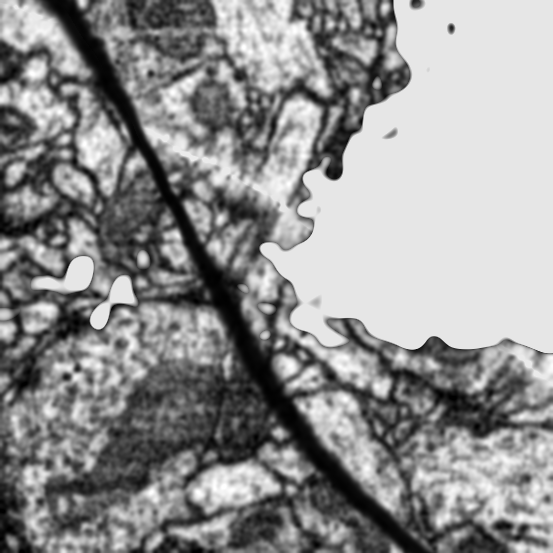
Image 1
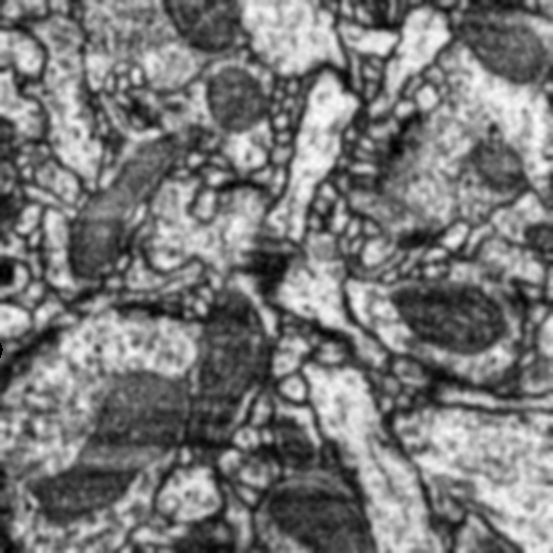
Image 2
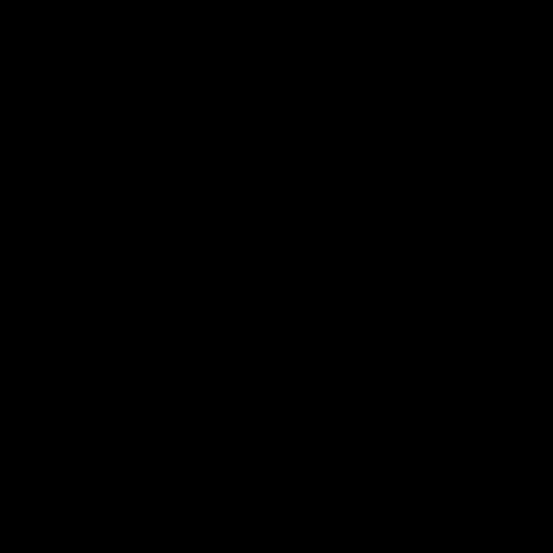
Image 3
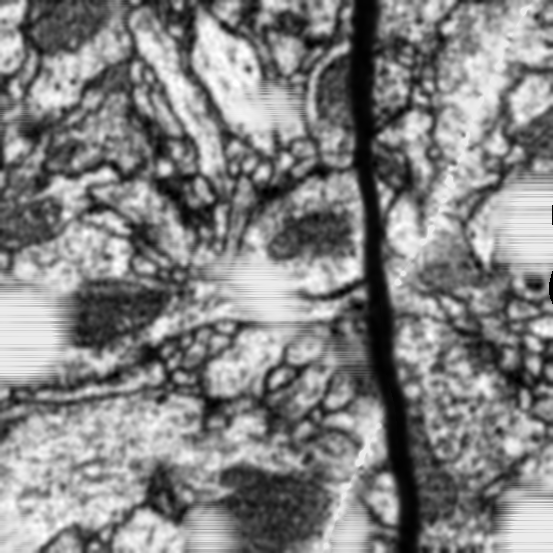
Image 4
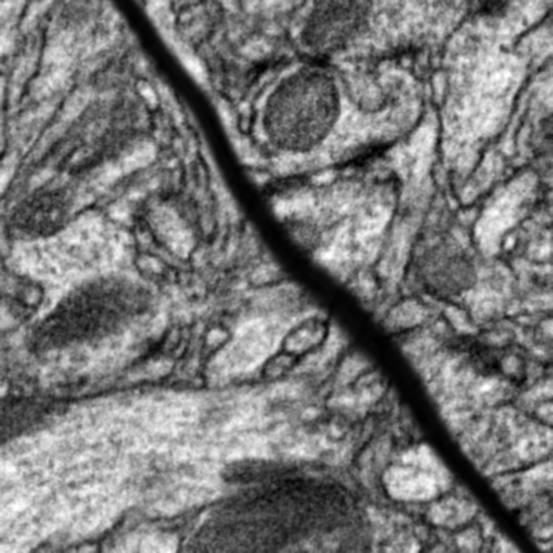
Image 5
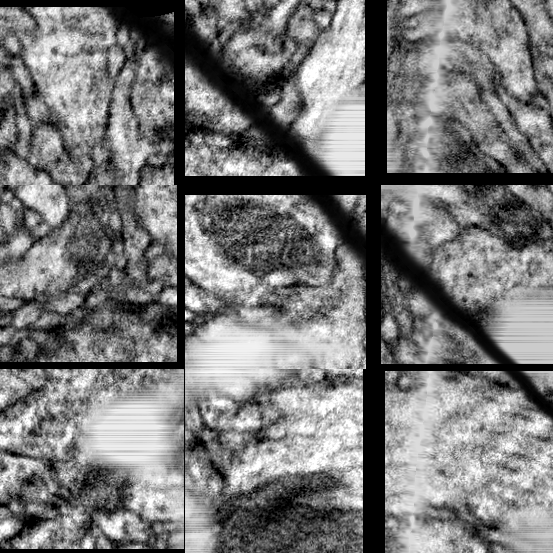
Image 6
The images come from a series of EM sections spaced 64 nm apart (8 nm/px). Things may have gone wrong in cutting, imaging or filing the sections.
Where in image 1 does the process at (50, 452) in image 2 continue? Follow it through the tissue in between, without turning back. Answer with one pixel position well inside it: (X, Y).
(106, 429)

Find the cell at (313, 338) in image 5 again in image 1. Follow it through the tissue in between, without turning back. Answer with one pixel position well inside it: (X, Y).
(284, 365)

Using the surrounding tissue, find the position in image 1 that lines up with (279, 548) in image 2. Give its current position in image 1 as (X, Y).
(310, 538)

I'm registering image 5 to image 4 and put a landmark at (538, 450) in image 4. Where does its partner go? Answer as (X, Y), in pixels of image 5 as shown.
(545, 453)

